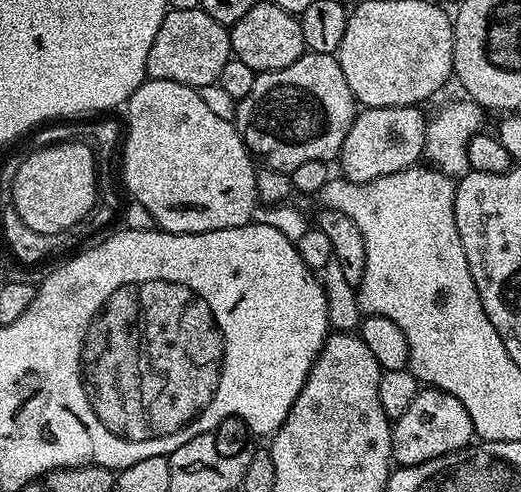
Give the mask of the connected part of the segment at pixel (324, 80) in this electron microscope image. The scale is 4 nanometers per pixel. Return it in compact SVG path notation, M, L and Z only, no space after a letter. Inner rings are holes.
M309 51L288 67L257 74L252 91L235 109L232 120L247 149L255 158L263 157L269 168L287 175L312 159L333 162L356 116L352 87L340 71L337 56Z

